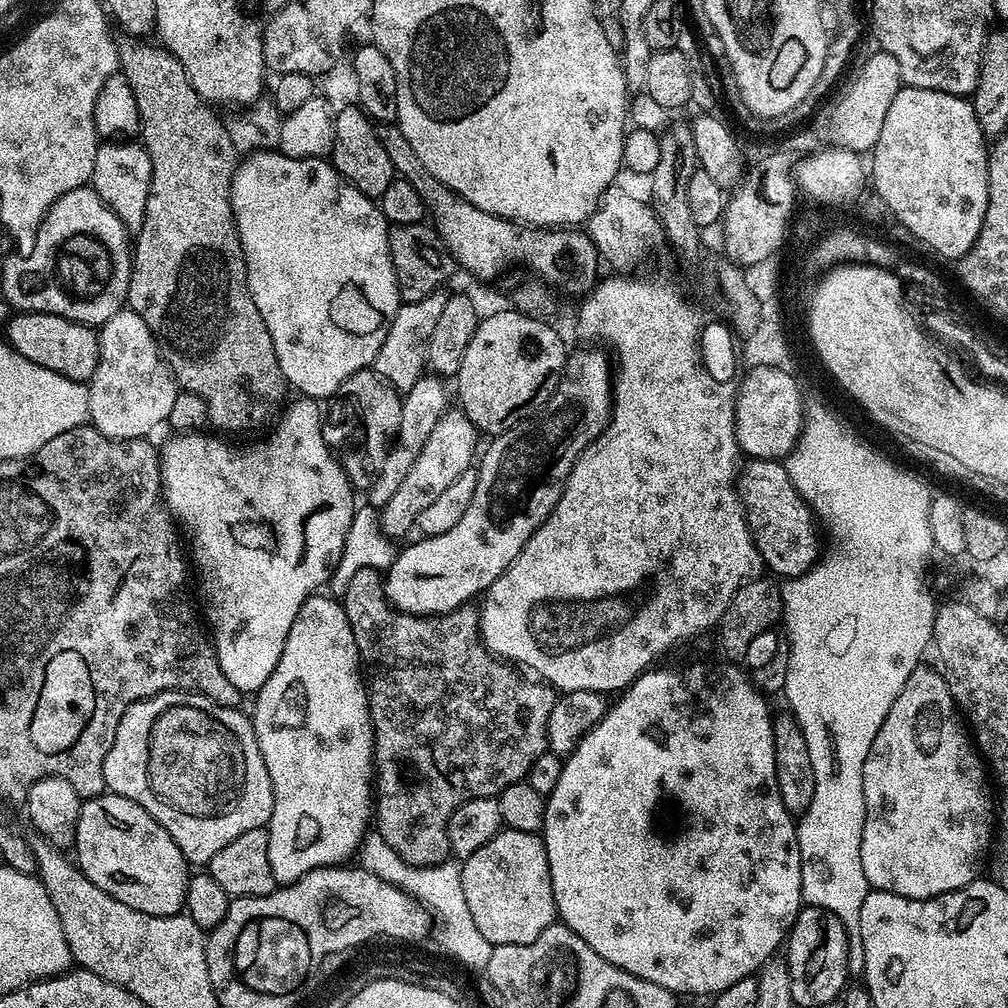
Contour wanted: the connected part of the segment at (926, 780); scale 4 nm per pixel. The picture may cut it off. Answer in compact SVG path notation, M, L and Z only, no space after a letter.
M921 666L912 671L902 694L898 694L894 706L890 706L890 714L886 714L886 718L870 746L866 766L862 766L862 790L866 798L866 822L862 830L862 866L860 870L866 874L869 885L875 891L893 892L911 900L929 900L931 896L941 896L947 892L965 888L967 884L972 883L981 875L980 863L983 862L984 855L986 855L986 860L990 852L990 845L994 840L994 796L990 791L990 773L974 743L973 737L966 731L965 725L958 715L956 703L952 700L952 695L946 686L943 675L935 667L933 668Z

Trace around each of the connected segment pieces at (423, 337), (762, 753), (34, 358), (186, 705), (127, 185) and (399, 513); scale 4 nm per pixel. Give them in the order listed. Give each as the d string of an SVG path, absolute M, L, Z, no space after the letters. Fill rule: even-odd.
M441 290L427 296L422 302L401 303L394 314L394 322L390 322L390 330L386 334L386 342L382 342L382 350L378 350L374 361L374 371L382 377L390 387L403 394L411 390L414 382L425 375L428 368L428 339L434 334L434 325L442 315L442 306L446 306L449 293Z
M719 662L720 664L692 664L689 668L668 668L665 672L649 670L643 672L633 684L619 693L620 701L613 703L609 707L608 713L602 717L597 724L587 732L576 744L576 748L564 760L562 774L558 774L558 786L546 798L544 806L544 827L542 829L542 839L546 846L546 858L550 862L550 882L554 886L554 902L556 903L557 917L594 950L594 954L602 954L606 962L634 974L638 978L646 978L646 982L654 982L666 990L683 994L689 992L692 996L715 997L716 993L726 990L726 986L734 986L742 978L759 973L760 968L765 962L773 959L776 952L781 951L782 945L788 939L788 933L792 931L792 923L796 921L796 916L800 913L802 901L800 891L802 890L802 858L798 850L798 838L796 837L797 821L792 813L786 810L782 802L782 794L778 790L778 778L776 777L776 763L774 762L774 730L772 721L774 712L768 709L765 693L761 692L752 683L749 673L743 672L743 667L737 666L732 662Z
M16 312L6 327L8 345L22 354L22 358L30 358L30 362L46 366L46 370L54 370L71 380L91 381L100 357L100 338L95 327L45 312Z
M159 692L145 700L134 702L122 714L118 722L118 730L114 734L114 742L106 754L104 763L104 786L113 796L130 798L142 810L146 810L162 827L178 842L178 850L182 850L184 859L192 866L206 866L222 846L234 842L246 830L254 830L267 825L274 810L274 790L271 786L270 774L267 773L266 762L259 750L258 738L252 727L251 719L243 716L243 711L235 708L223 708L215 704L203 692ZM150 724L184 724L184 734L180 734L180 750L178 752L178 770L174 772L174 782L180 786L172 786L172 802L156 800L146 782L146 740Z
M104 142L97 147L90 186L118 214L129 233L139 232L146 218L146 202L150 194L152 163L150 154L140 142Z
M449 410L444 413L438 426L434 426L433 433L426 440L422 454L418 454L418 458L412 463L410 474L402 480L402 486L398 486L396 493L390 497L390 502L379 509L380 528L385 534L390 538L397 538L396 536L404 536L408 531L413 531L418 514L422 514L422 510L426 510L426 506L430 506L430 502L434 502L434 498L438 498L438 494L446 490L446 486L455 484L463 472L473 467L474 457L477 455L476 436L478 437L478 430L464 412Z

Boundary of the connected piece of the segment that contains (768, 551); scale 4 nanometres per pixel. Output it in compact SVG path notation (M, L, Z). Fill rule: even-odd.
M749 459L739 473L738 491L765 569L777 572L772 574L780 578L801 576L811 570L822 556L820 536L816 533L818 520L802 494L798 494L794 482L790 482L787 467L778 460Z

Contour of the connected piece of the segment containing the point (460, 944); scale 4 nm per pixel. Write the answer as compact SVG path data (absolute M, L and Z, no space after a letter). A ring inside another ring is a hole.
M363 843L358 849L358 864L370 874L390 882L395 887L411 889L416 895L421 896L421 899L428 901L428 904L436 908L436 912L440 914L440 940L443 940L443 943L452 949L452 952L466 961L466 969L487 969L494 946L479 932L478 926L474 926L474 917L470 915L470 906L466 906L466 894L462 894L462 878L457 865L452 865L452 862L407 864L389 844L386 845L386 850L370 852Z

